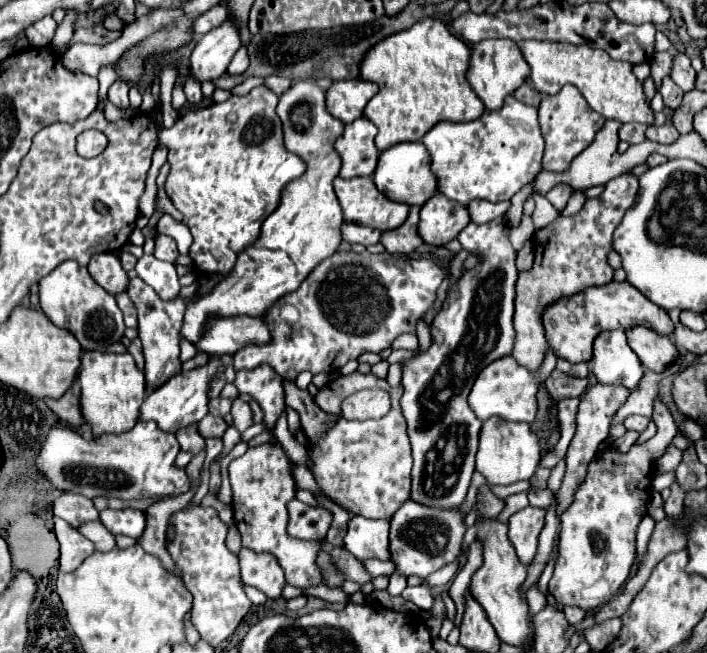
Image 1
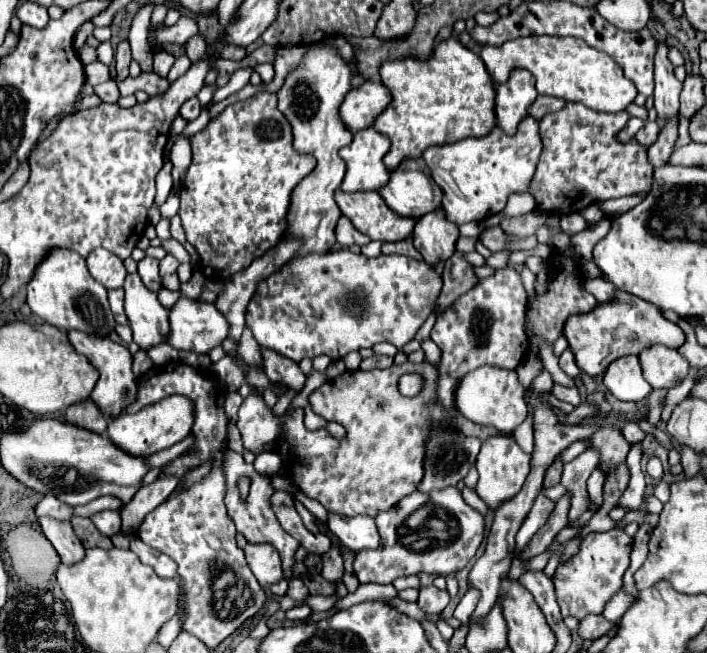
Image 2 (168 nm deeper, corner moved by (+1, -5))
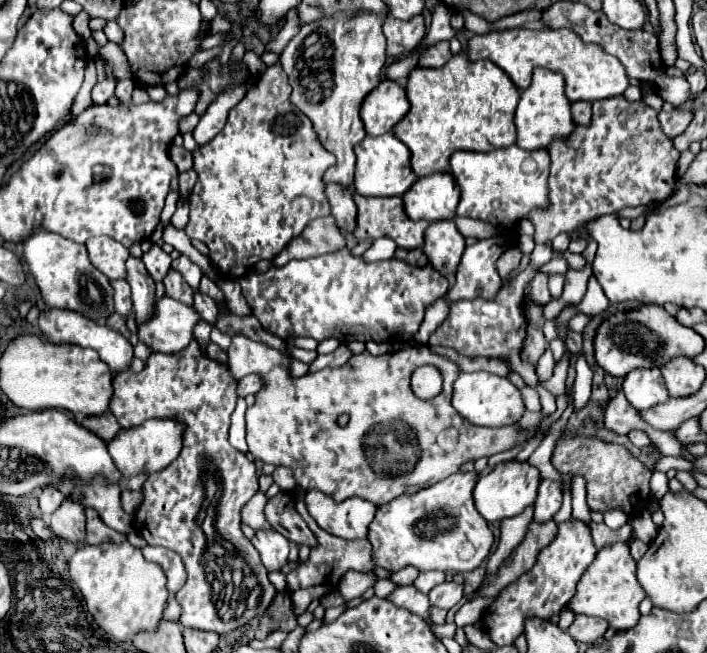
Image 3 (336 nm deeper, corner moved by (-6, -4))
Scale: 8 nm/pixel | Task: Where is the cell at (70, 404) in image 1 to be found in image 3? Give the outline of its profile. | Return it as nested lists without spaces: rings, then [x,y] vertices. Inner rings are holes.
[[[105,412],[105,416],[91,416],[91,418],[83,418],[81,426],[85,426],[89,432],[97,434],[103,442],[111,442],[117,432],[121,430],[121,426],[117,424],[115,416],[111,412]]]

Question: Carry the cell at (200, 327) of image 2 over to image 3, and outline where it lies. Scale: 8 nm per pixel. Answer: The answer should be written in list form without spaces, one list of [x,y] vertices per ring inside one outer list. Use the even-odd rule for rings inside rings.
[[[169,296],[157,298],[149,320],[137,326],[139,340],[153,352],[179,352],[193,338],[193,328],[201,318],[195,308],[185,308]]]

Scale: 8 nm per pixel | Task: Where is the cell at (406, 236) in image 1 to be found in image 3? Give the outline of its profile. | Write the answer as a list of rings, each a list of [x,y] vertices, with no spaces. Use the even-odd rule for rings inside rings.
[[[397,248],[395,258],[397,258],[397,260],[403,260],[403,262],[407,262],[407,264],[411,264],[411,266],[427,266],[427,264],[429,264],[429,260],[425,258],[425,254],[423,254],[421,248],[415,248],[415,250]]]

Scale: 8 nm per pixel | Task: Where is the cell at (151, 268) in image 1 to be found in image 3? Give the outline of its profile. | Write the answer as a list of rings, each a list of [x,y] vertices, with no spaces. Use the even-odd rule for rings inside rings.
[[[153,244],[151,250],[143,254],[143,262],[155,282],[161,282],[171,268],[171,256],[167,252],[163,252],[157,244]]]

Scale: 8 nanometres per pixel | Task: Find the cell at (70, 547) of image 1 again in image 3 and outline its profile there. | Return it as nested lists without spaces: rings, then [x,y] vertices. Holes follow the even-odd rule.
[[[65,498],[51,514],[51,528],[61,538],[61,544],[81,542],[85,538],[85,506]]]

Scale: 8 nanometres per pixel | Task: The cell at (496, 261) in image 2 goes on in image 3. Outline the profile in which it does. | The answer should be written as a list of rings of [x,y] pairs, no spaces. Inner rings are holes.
[[[625,96],[593,102],[591,126],[577,126],[573,136],[567,140],[553,142],[551,154],[551,176],[549,176],[549,200],[551,206],[545,212],[533,212],[529,220],[535,226],[535,244],[553,240],[557,234],[569,234],[573,228],[593,220],[593,216],[613,214],[627,206],[645,206],[649,202],[661,202],[673,194],[677,184],[677,162],[681,152],[663,134],[657,112],[643,100],[629,102]]]

